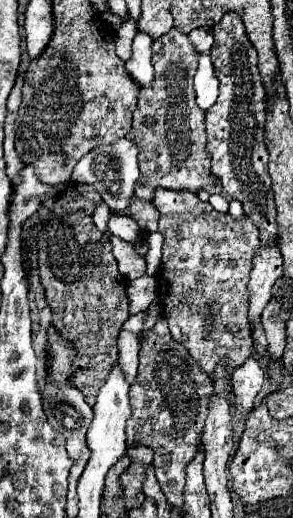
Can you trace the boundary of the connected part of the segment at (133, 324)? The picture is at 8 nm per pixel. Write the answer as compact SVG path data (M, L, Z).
M140 312L140 314L134 314L134 316L130 316L130 318L128 318L128 320L122 324L122 330L130 330L130 332L138 334L138 332L142 330L144 316L146 316L146 312Z

